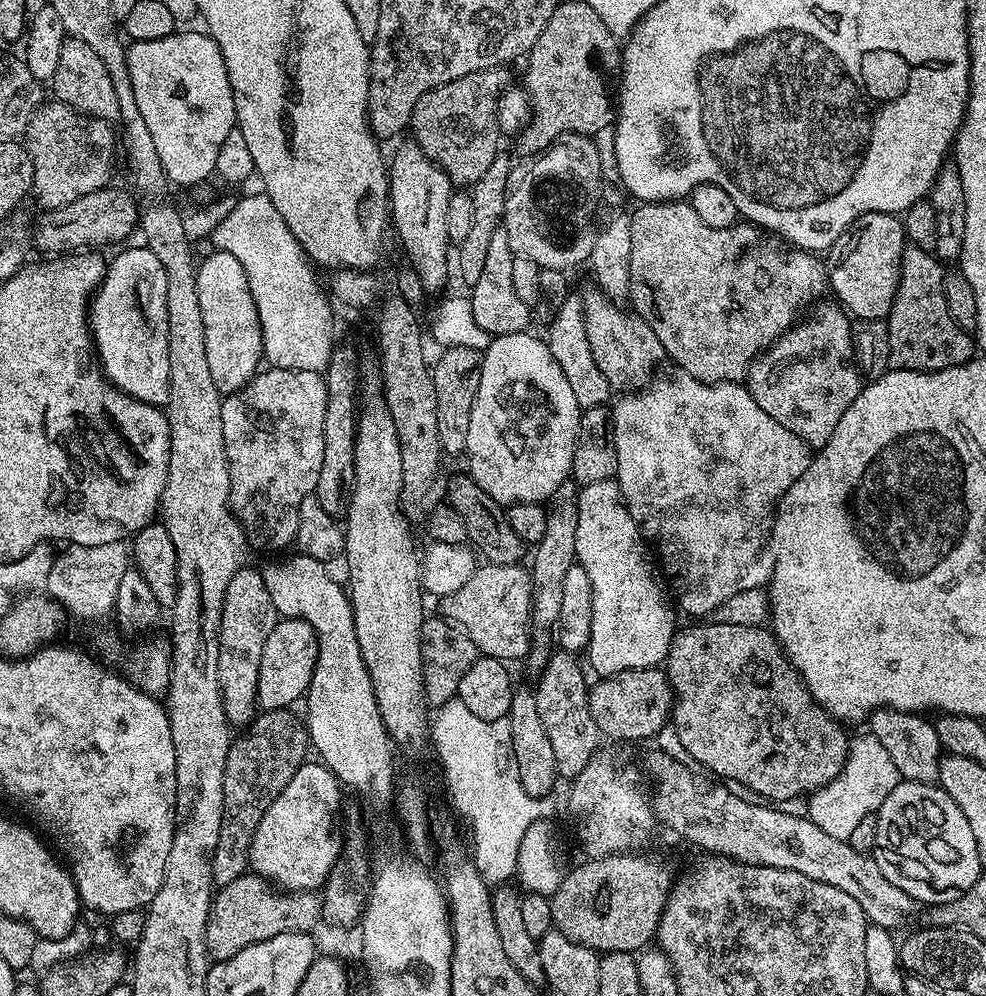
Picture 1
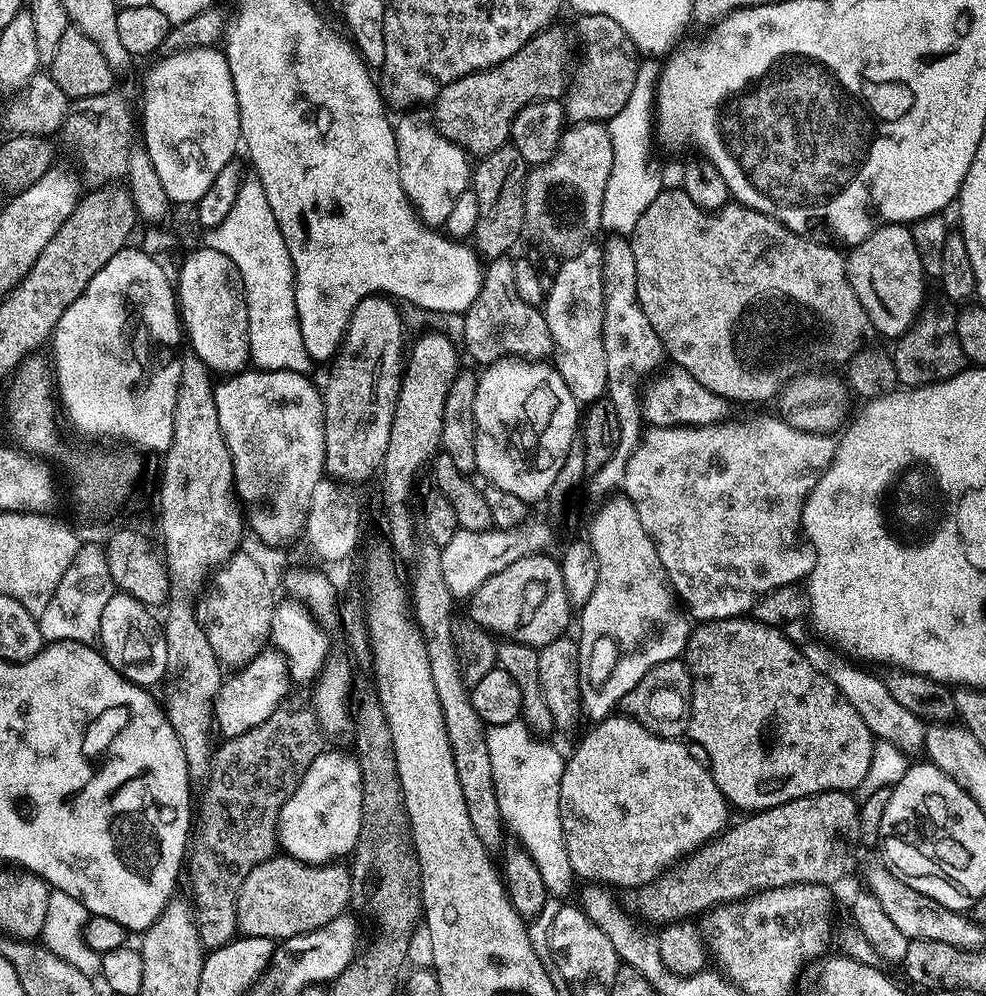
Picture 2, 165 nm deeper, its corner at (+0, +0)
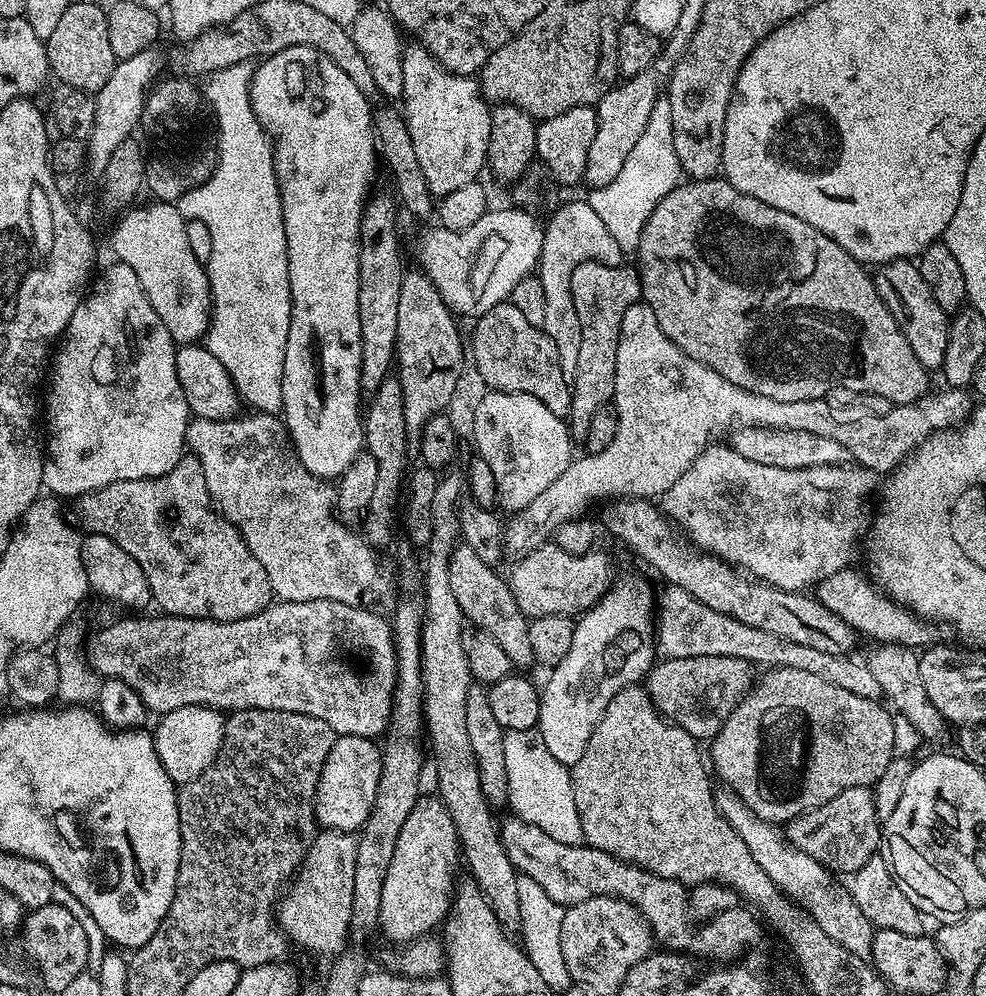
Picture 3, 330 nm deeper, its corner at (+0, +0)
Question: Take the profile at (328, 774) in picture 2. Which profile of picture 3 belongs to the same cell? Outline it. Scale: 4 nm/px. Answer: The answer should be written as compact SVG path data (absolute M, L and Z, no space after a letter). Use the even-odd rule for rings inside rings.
M337 736L326 762L322 766L320 781L316 787L316 823L321 829L334 832L355 833L363 828L374 806L374 794L378 794L378 778L382 770L381 749L376 748L366 736Z

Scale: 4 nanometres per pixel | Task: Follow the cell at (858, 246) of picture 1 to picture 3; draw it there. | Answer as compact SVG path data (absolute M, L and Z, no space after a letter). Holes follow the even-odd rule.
M893 260L890 264L879 265L875 269L874 279L878 298L882 298L882 302L886 302L886 310L894 314L894 322L898 322L906 342L910 342L910 350L914 350L914 358L918 358L918 362L922 362L922 366L929 370L943 369L950 316L942 310L942 306L938 306L938 302L934 302L930 294L930 286L926 286L926 278L922 278L919 267L912 260Z

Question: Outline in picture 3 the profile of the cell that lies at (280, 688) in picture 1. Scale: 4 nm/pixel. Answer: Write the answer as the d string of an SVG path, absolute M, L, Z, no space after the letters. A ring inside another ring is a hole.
M186 706L173 712L165 712L159 717L160 725L154 731L156 742L156 753L166 770L166 774L172 783L177 786L183 786L198 778L214 762L214 758L220 752L222 738L224 737L225 717L217 709L207 706Z

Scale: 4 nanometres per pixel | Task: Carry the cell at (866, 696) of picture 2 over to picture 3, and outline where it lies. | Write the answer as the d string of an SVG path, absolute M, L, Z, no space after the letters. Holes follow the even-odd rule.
M668 584L661 592L659 589L658 603L654 608L654 635L659 655L665 660L703 656L742 658L753 666L761 664L761 669L764 670L807 670L810 674L818 674L818 678L826 678L826 682L834 682L834 686L842 686L842 690L850 690L862 698L880 700L882 696L878 678L870 674L867 663L860 661L859 664L852 660L856 658L848 656L822 654L822 650L814 650L811 646L798 646L798 642L778 638L778 634L746 626L746 622L738 622L738 618L730 618L730 614L718 614L718 610L710 610L710 606L698 602L698 598L682 590L682 586Z

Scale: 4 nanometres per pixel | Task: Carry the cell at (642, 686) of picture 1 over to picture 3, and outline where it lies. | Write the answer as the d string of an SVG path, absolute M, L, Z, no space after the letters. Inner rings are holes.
M703 656L702 658L661 659L646 677L646 691L656 711L698 742L711 741L733 710L752 690L753 665L742 658Z

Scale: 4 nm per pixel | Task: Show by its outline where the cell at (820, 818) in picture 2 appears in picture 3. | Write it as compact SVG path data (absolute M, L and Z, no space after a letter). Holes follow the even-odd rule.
M862 786L842 790L842 794L830 798L830 802L787 821L788 843L813 856L833 874L857 872L870 862L872 856L877 855L882 844L882 820L876 817L876 800L872 791L871 787Z

